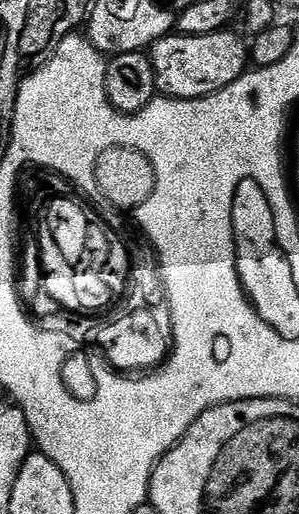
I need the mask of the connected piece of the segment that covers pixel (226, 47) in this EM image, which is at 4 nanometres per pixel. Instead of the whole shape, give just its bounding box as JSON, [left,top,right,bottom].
[150,29,250,99]

